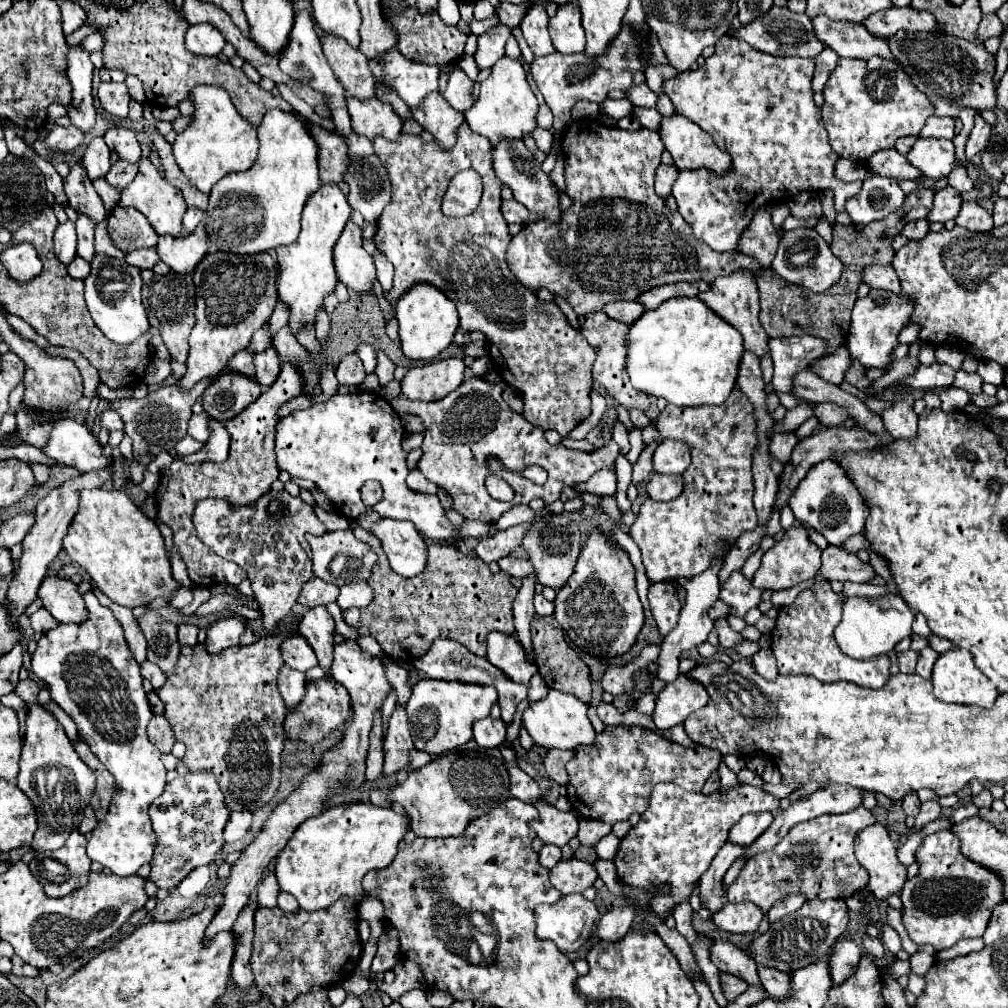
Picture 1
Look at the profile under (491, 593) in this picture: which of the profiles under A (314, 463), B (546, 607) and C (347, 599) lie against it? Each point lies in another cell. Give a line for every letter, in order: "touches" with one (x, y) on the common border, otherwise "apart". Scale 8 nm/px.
A: touches (438, 541)
B: apart
C: touches (368, 604)

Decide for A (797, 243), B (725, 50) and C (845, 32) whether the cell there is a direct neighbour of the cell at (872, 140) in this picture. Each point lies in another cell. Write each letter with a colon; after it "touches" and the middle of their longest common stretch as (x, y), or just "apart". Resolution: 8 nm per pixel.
A: apart
B: touches (827, 134)
C: touches (870, 58)

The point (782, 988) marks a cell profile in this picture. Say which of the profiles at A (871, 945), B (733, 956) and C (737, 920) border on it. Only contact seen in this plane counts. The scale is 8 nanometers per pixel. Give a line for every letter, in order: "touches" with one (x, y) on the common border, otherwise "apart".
A: apart
B: touches (759, 977)
C: apart

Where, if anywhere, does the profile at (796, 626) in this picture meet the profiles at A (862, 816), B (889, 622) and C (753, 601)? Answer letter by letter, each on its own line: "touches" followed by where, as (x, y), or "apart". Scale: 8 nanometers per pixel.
A: apart
B: touches (842, 650)
C: apart

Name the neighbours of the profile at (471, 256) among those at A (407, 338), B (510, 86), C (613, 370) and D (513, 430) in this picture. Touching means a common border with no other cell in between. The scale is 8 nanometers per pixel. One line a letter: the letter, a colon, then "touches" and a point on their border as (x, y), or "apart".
A: touches (442, 293)
B: touches (478, 133)
C: touches (591, 368)
D: touches (532, 423)

